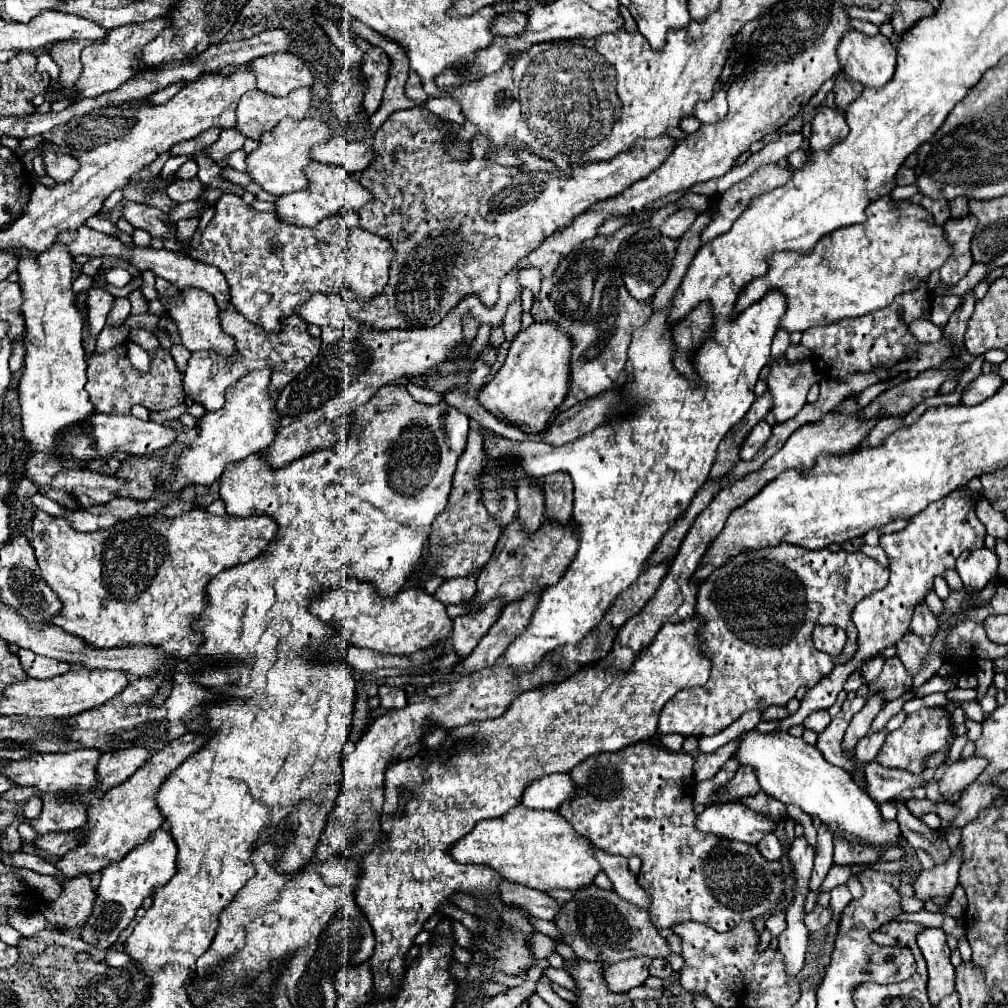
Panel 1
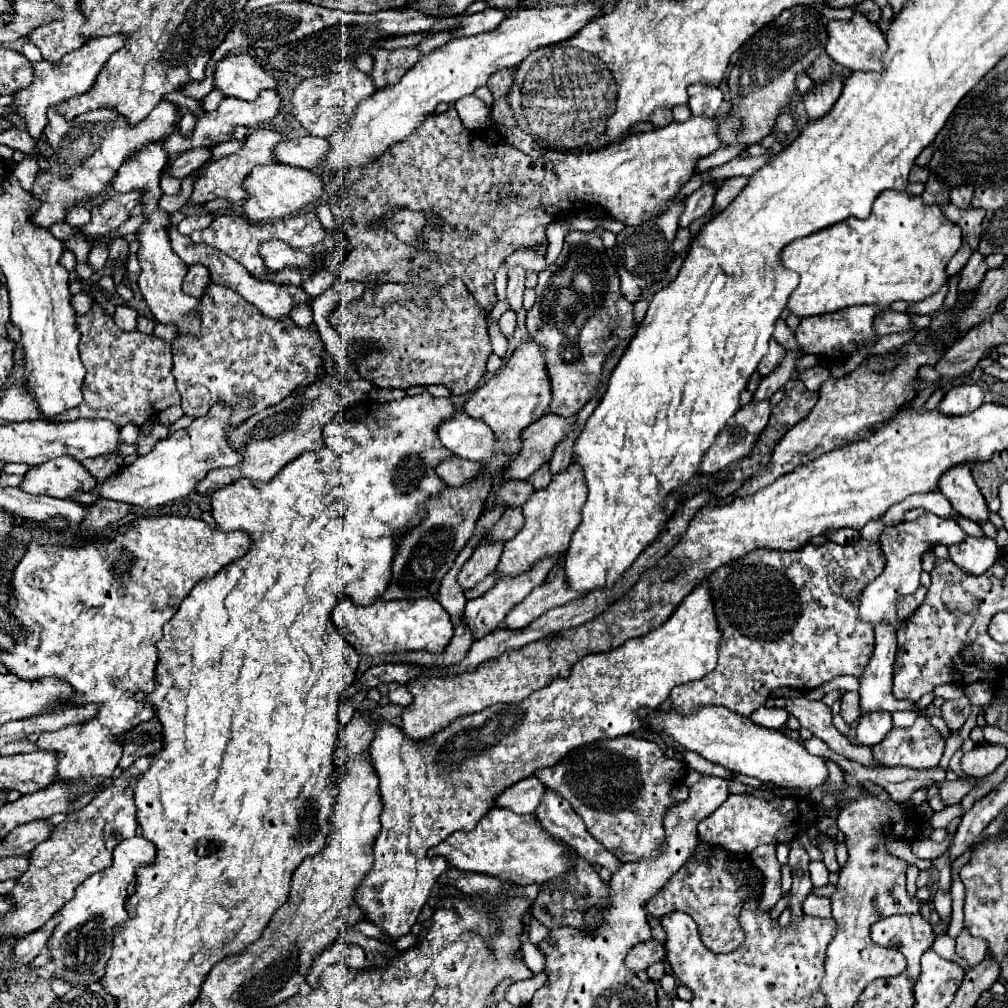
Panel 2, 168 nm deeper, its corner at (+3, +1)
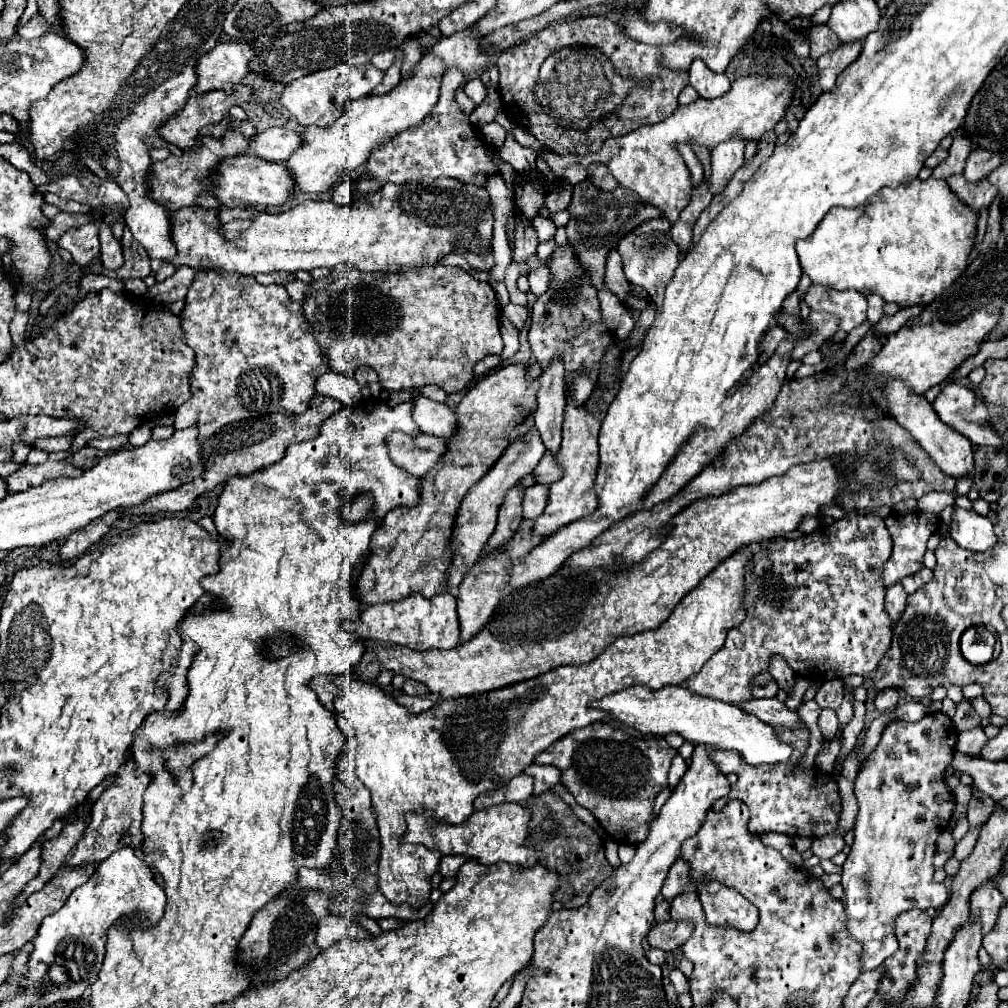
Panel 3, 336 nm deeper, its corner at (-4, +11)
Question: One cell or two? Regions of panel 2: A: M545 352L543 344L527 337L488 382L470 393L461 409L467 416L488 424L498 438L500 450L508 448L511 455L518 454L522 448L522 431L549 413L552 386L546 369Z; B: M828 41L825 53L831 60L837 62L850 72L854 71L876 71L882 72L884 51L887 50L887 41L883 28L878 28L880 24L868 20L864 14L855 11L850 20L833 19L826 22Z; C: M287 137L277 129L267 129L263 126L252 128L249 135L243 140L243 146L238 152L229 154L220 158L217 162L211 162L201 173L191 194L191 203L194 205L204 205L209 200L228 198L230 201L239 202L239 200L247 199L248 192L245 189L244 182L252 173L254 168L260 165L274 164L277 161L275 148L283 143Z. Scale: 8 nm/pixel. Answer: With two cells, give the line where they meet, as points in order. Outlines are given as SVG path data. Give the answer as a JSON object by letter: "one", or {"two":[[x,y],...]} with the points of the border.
{"A":"one","B":"one","C":"one"}

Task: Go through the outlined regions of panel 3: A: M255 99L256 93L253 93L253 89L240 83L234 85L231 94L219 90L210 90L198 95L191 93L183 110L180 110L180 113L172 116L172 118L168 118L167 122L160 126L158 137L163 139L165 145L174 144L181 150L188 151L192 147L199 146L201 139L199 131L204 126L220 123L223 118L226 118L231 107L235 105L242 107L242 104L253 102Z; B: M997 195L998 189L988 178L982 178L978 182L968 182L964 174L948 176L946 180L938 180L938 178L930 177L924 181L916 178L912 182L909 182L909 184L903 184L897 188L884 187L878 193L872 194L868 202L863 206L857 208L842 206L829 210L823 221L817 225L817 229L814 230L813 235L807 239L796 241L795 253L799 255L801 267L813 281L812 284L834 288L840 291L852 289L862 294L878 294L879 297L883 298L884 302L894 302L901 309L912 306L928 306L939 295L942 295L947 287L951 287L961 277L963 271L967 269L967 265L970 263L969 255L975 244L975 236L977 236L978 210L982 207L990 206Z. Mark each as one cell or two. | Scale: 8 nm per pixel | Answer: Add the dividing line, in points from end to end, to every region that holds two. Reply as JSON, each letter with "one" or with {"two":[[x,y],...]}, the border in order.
{"A":"one","B":{"two":[[946,180],[946,184],[950,189],[963,202],[977,211]]}}

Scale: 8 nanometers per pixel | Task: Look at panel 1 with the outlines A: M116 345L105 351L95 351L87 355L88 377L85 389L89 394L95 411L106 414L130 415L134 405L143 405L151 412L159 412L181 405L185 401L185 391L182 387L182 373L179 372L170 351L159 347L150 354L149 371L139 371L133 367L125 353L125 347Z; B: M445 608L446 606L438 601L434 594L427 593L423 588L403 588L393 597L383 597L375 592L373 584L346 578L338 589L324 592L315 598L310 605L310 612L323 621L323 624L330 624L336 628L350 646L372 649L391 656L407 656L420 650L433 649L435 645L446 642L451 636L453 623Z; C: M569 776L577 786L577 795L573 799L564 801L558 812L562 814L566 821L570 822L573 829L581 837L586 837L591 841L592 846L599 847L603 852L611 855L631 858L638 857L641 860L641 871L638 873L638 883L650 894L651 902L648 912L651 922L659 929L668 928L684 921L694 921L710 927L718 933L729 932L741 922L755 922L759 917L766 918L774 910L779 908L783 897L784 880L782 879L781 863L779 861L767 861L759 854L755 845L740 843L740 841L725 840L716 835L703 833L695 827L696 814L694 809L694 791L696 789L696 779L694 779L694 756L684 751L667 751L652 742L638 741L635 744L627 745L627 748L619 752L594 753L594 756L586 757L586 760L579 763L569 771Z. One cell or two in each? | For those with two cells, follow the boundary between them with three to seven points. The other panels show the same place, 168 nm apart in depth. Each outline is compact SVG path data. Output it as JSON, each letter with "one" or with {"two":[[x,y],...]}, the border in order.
{"A":"one","B":"one","C":"one"}

